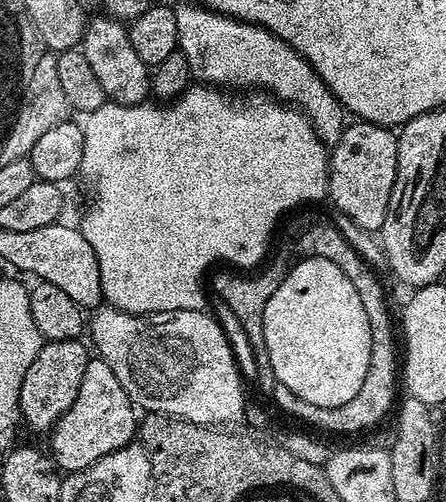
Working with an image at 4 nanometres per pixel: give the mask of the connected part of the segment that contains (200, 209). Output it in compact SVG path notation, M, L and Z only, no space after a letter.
M190 86L181 93L179 98L164 106L157 102L153 102L155 104L152 102L144 104L106 102L103 106L99 106L99 110L88 113L84 117L81 124L83 162L80 175L85 176L86 182L93 187L93 197L90 198L89 205L85 208L85 217L79 221L79 227L87 238L87 242L91 242L91 250L95 250L95 258L99 258L101 295L112 307L140 316L148 312L170 312L171 310L202 311L207 304L207 295L205 296L205 288L201 285L201 279L204 278L209 264L215 263L216 260L230 260L233 263L230 265L241 270L249 270L260 265L266 259L265 247L269 244L269 235L272 234L277 219L296 204L305 204L308 200L324 201L326 199L329 186L327 148L317 137L312 120L300 108L290 106L285 102L241 104L238 108L232 108L231 105L224 104L213 92L216 91L209 86Z

